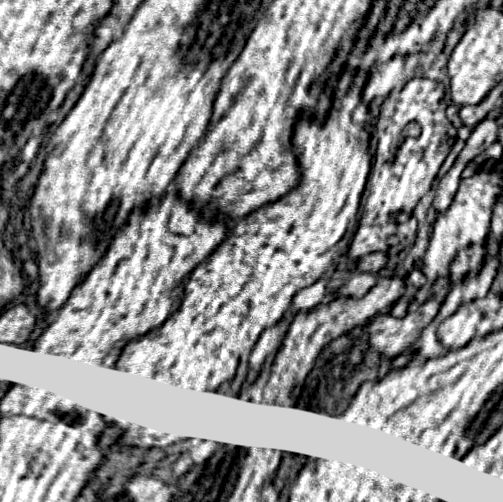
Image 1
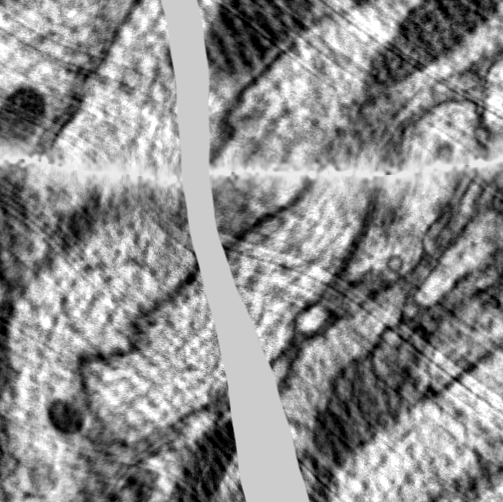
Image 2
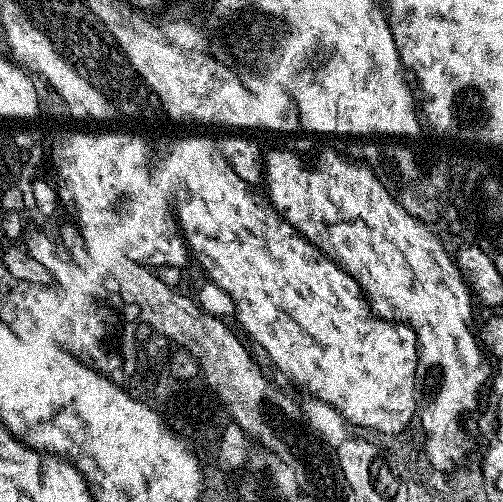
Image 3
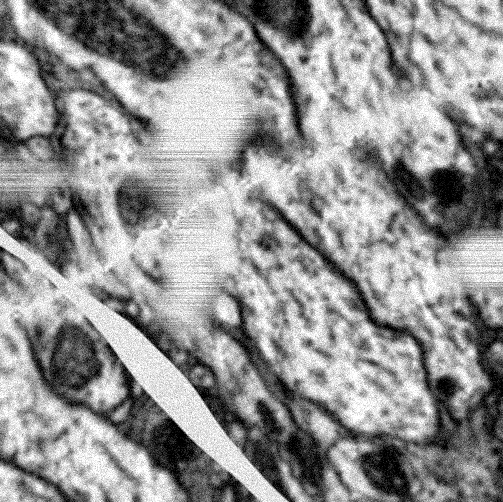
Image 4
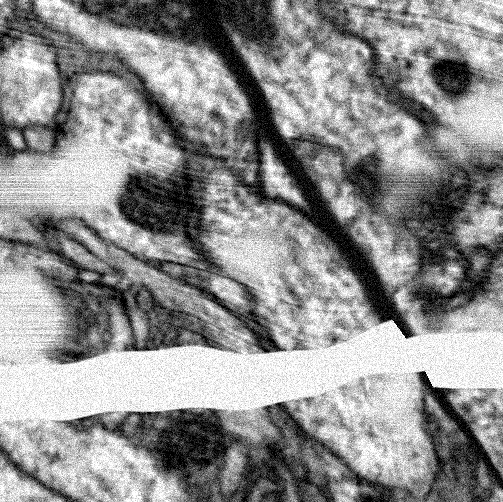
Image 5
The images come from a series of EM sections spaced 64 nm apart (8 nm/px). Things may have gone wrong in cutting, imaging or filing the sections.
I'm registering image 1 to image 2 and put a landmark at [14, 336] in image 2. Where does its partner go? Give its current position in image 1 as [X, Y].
[51, 336]

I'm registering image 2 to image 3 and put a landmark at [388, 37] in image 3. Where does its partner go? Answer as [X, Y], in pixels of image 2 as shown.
[118, 40]

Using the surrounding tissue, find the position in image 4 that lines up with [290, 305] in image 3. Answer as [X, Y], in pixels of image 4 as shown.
[279, 301]

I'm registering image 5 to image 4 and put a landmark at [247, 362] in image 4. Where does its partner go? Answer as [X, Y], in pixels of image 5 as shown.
[254, 344]

